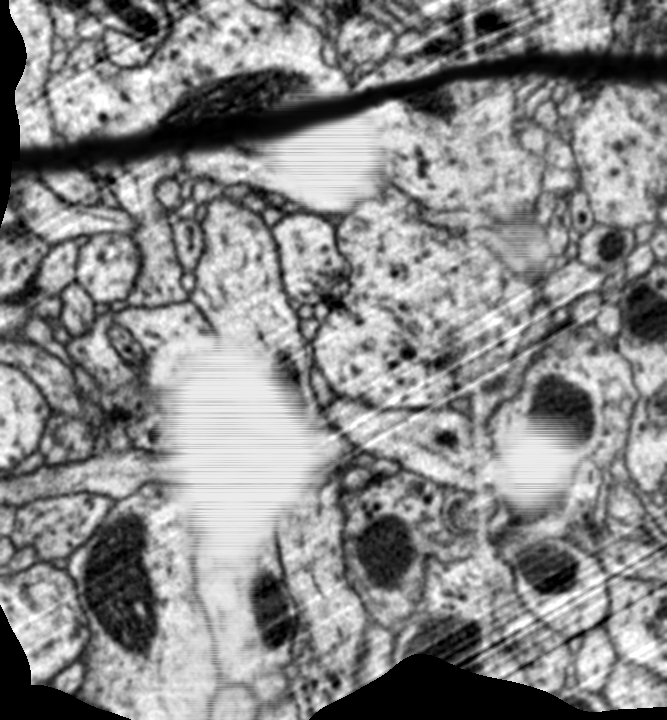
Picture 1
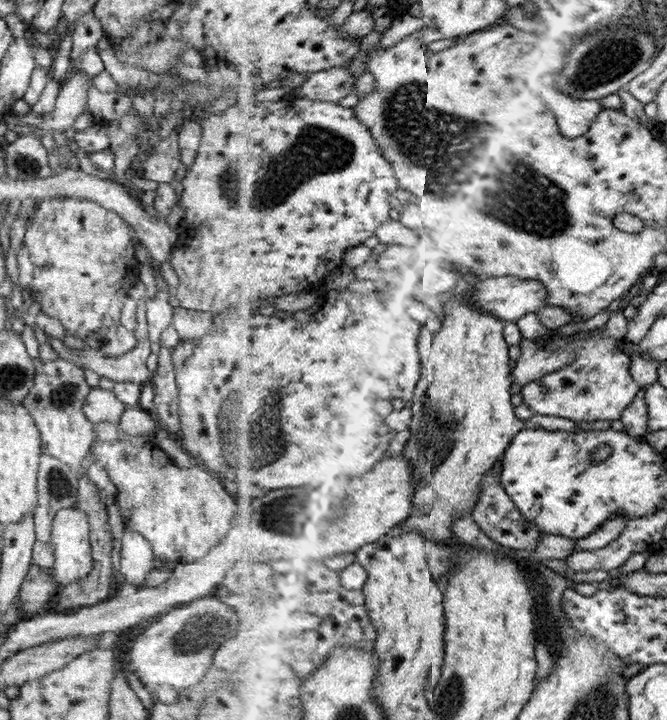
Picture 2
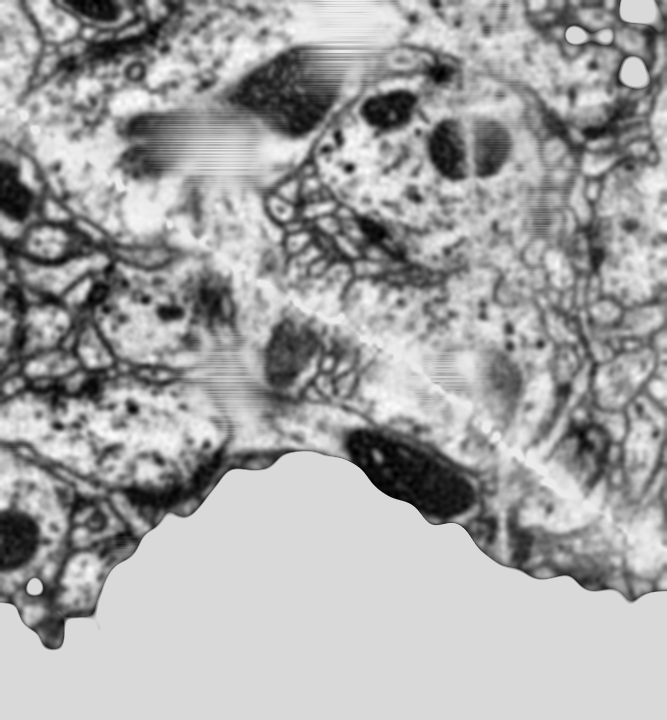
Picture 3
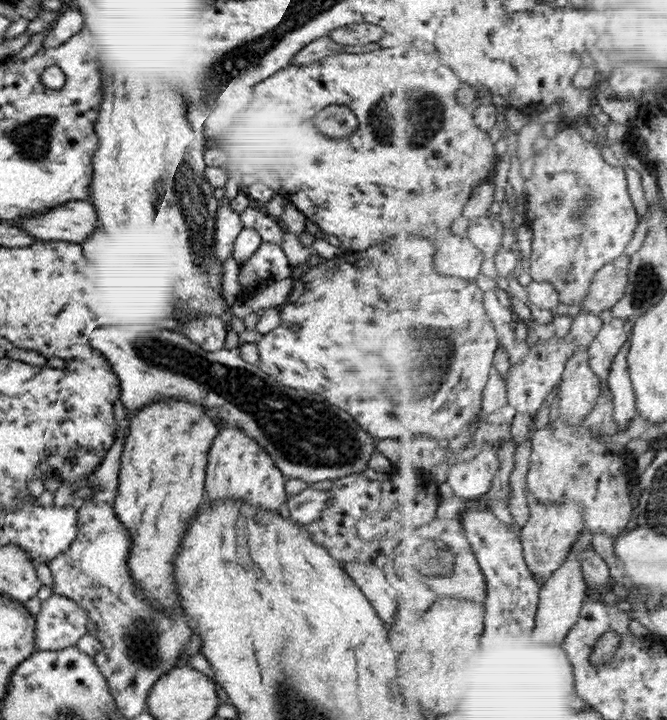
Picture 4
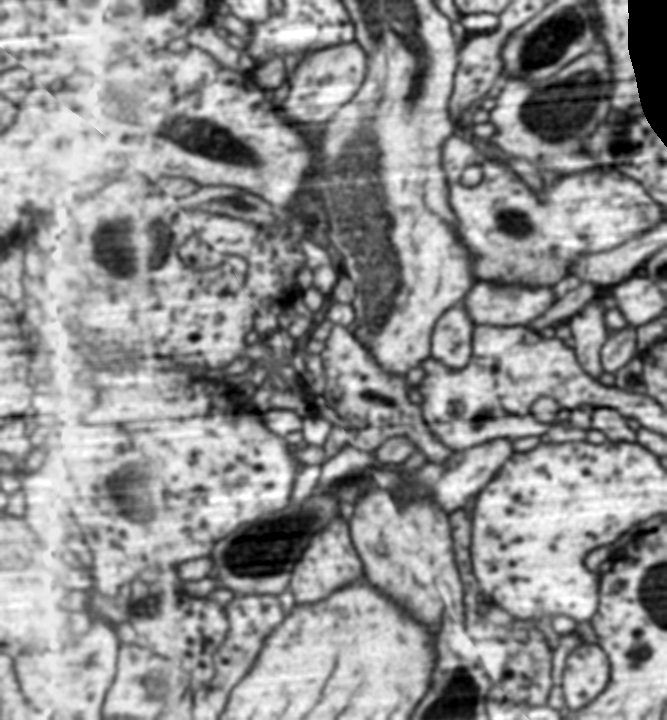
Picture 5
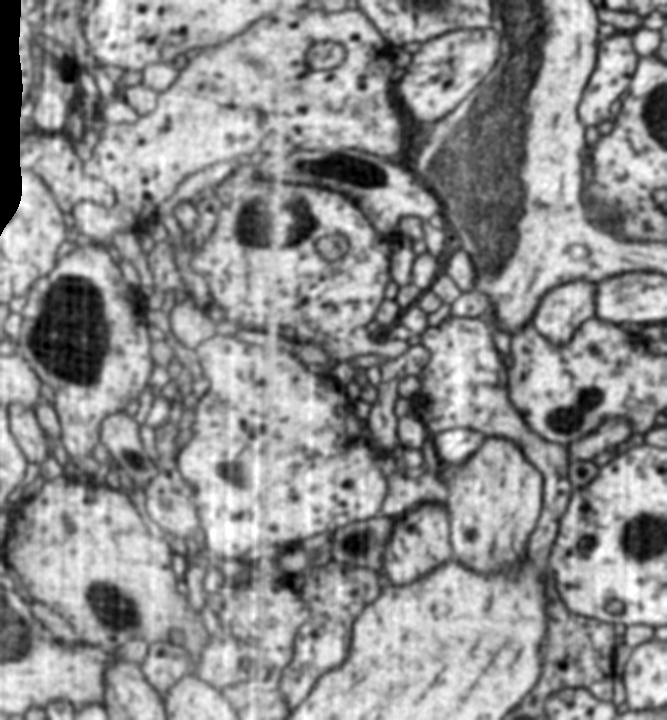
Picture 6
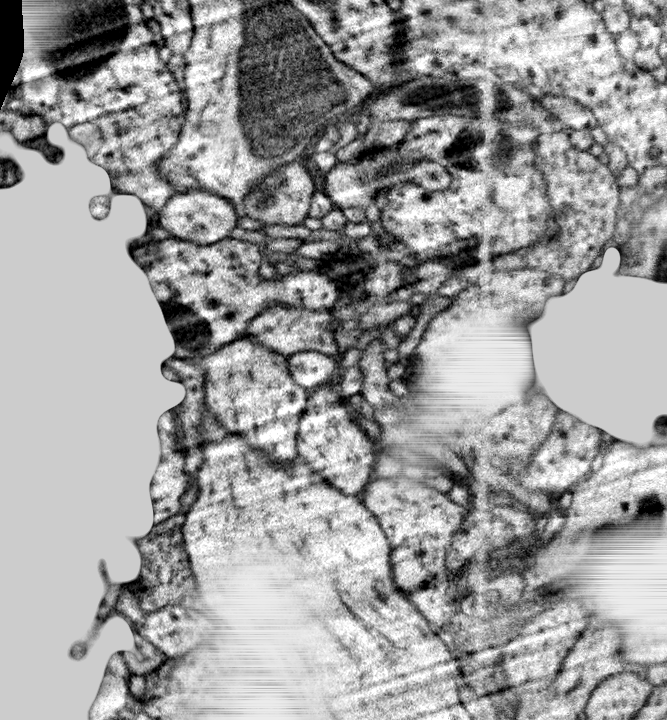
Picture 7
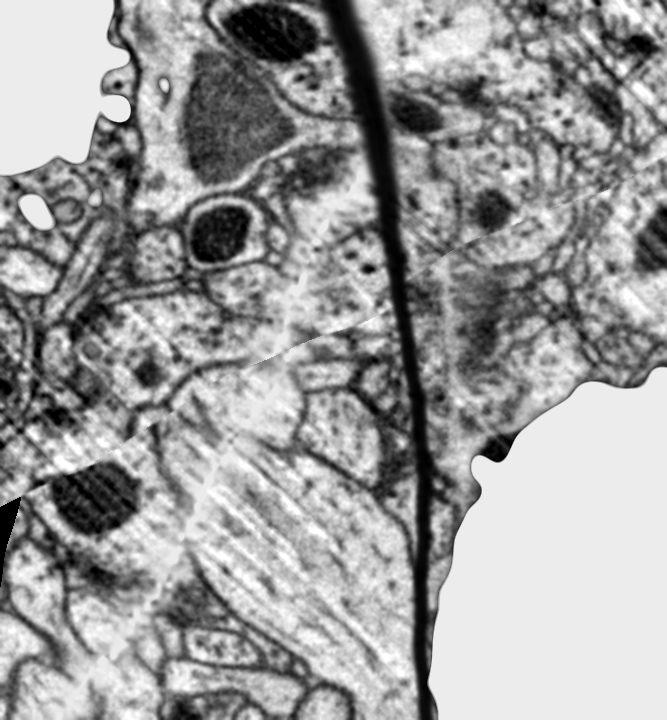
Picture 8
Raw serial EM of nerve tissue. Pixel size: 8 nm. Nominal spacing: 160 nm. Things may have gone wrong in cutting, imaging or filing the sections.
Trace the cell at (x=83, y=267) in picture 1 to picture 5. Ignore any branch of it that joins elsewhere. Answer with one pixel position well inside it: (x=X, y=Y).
(x=490, y=400)

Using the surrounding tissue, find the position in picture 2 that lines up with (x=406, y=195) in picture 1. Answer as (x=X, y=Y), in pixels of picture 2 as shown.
(x=309, y=278)

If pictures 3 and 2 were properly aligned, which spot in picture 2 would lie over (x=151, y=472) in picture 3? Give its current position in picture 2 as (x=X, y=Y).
(x=587, y=523)

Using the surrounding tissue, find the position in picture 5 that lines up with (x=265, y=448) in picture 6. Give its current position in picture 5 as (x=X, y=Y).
(x=154, y=465)

